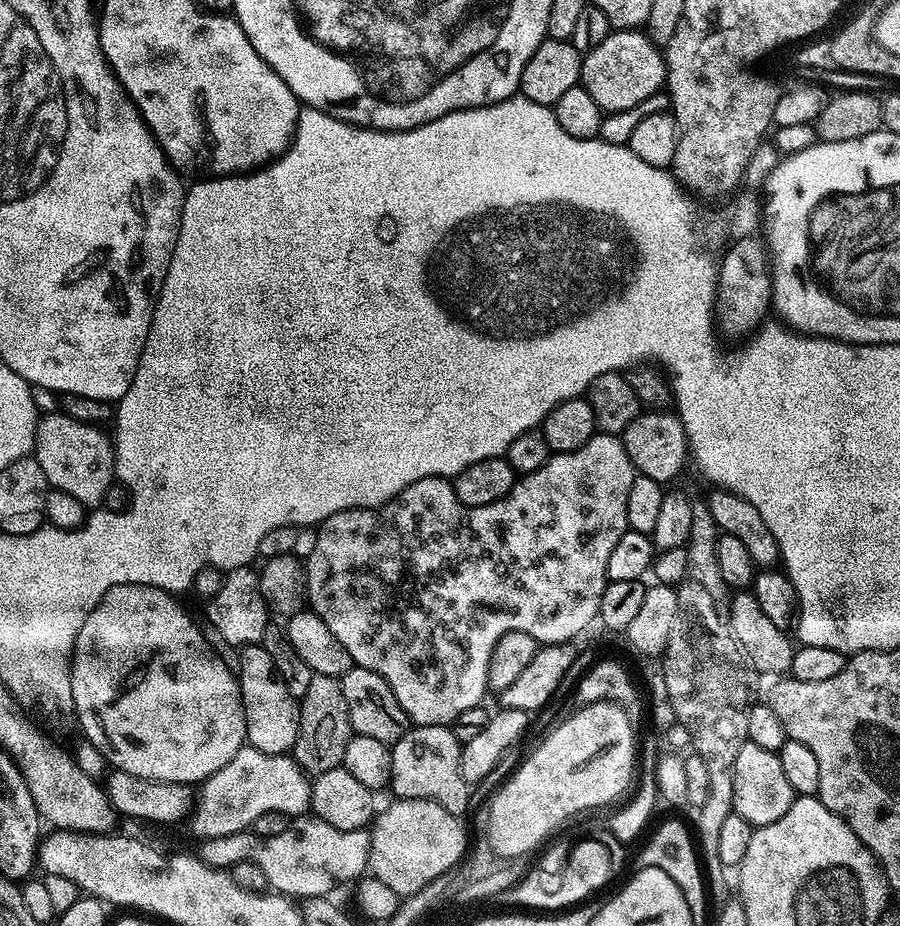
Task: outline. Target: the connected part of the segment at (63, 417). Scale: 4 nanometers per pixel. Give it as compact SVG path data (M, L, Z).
M64 412L41 415L36 426L34 457L45 471L49 485L73 495L82 505L100 504L112 488L116 475L116 450L113 441L100 428L75 420Z

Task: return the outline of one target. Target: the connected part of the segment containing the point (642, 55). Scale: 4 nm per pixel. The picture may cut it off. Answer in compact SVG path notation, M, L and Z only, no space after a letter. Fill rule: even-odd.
M612 30L602 42L583 53L580 62L579 87L584 88L586 94L590 94L590 98L594 98L594 102L598 102L600 111L605 114L618 110L630 110L630 106L638 106L638 102L646 102L646 98L661 91L665 84L666 65L661 49L640 30Z

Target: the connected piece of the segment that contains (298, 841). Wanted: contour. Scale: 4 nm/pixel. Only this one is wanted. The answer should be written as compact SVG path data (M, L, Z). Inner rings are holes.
M305 814L295 817L282 834L257 836L251 830L210 836L203 841L198 855L212 868L230 870L238 862L254 862L262 874L266 874L268 888L289 898L328 896L336 883L357 881L368 868L371 835L365 829L334 830L330 822L322 822L317 816Z

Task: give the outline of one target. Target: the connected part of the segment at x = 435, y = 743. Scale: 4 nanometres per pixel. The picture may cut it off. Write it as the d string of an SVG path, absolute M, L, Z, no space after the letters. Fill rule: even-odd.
M412 726L399 741L391 745L392 778L390 792L401 800L433 800L458 818L469 811L470 786L462 778L460 769L460 739L451 727Z

